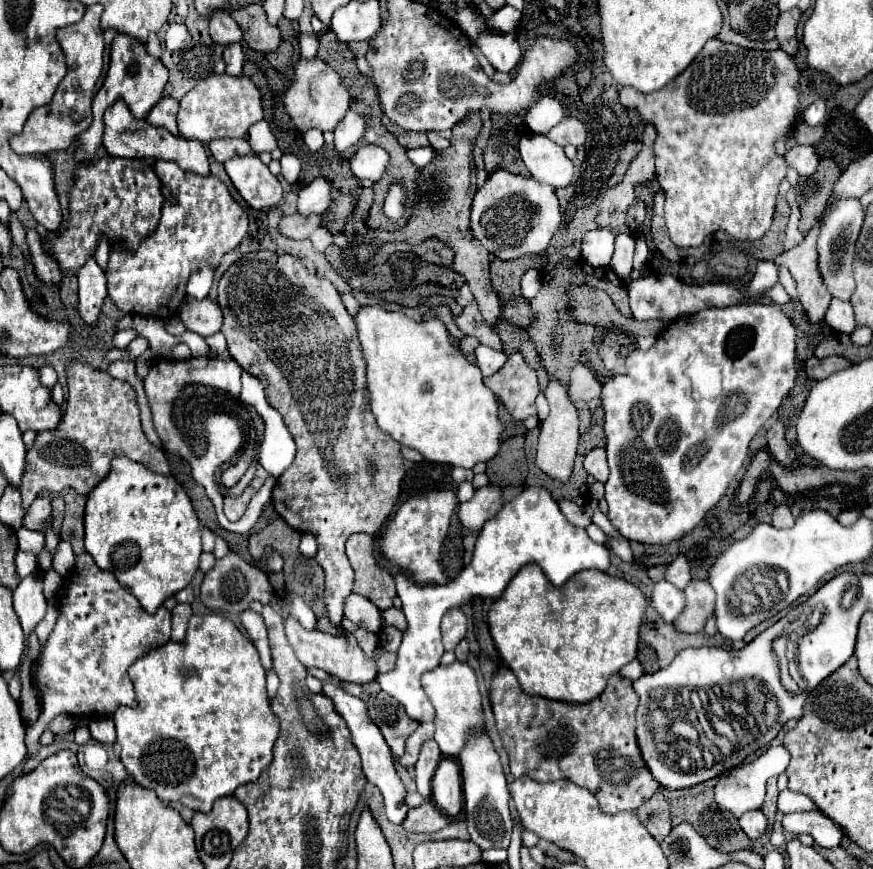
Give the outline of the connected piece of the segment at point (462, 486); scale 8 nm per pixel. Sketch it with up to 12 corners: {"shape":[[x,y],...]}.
{"shape":[[470,482],[454,486],[458,502],[470,500],[474,494]]}

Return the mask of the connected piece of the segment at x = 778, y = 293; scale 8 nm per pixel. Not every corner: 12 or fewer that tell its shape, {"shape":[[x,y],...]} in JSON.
{"shape":[[776,282],[770,290],[764,292],[776,304],[788,304],[790,296]]}

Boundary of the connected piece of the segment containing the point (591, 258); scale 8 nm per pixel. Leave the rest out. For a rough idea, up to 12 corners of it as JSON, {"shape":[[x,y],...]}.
{"shape":[[608,228],[586,232],[582,260],[606,268],[614,254],[616,234]]}

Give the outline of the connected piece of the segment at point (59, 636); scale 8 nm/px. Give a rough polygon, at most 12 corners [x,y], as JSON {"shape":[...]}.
{"shape":[[76,556],[36,660],[27,757],[62,712],[136,706],[128,668],[170,612]]}

